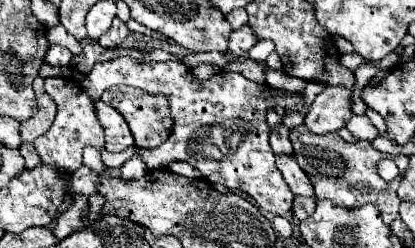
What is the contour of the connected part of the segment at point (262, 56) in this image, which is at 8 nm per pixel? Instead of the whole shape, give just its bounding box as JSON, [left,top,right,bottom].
[248,41,274,61]

